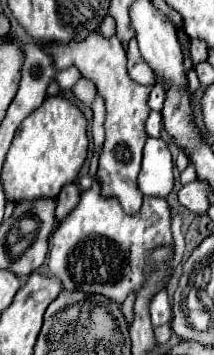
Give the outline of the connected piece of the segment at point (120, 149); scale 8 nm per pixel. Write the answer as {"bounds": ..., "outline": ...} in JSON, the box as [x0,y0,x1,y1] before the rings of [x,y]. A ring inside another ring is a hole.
{"bounds":[45,33,151,213],"outline":[[[91,33],[87,41],[79,41],[75,45],[45,45],[45,49],[53,55],[59,69],[77,67],[85,79],[91,79],[95,83],[97,93],[105,99],[105,147],[99,157],[99,179],[103,193],[119,197],[127,213],[137,213],[143,201],[143,193],[139,193],[137,187],[137,173],[141,169],[143,145],[147,139],[145,119],[149,115],[147,93],[151,91],[151,87],[135,83],[125,73],[127,57],[117,37],[105,39],[99,33]]]}

